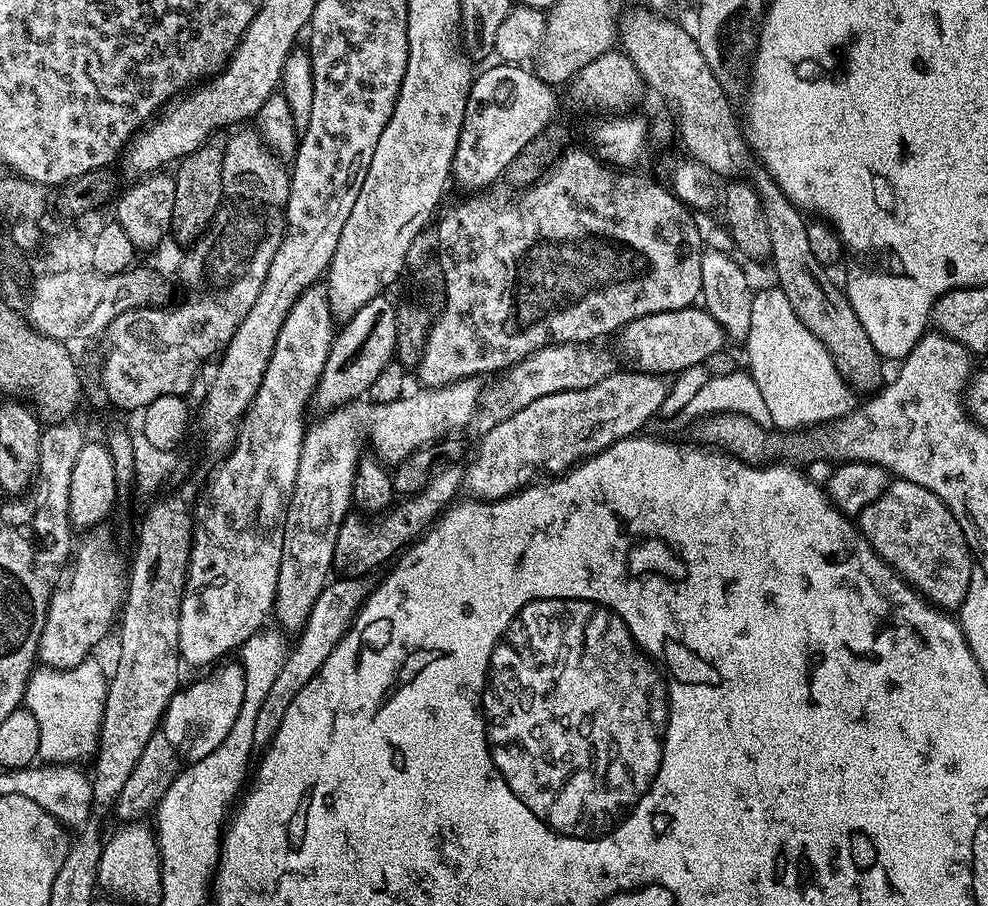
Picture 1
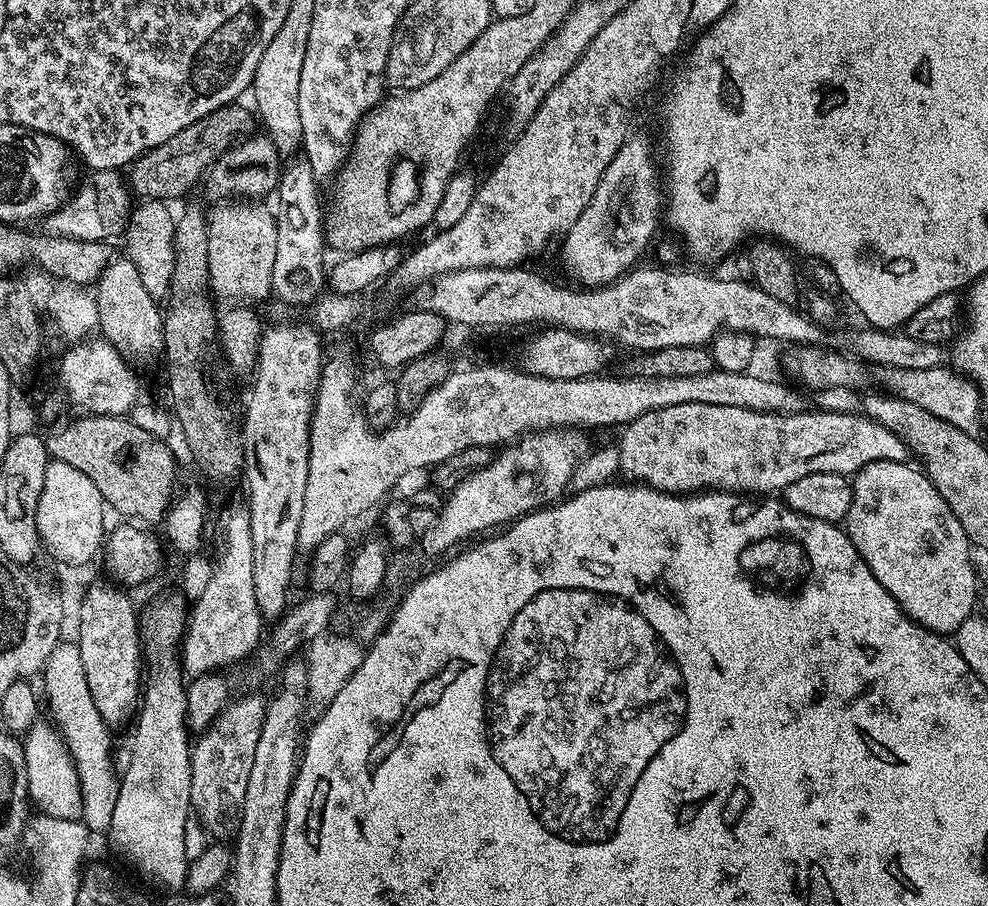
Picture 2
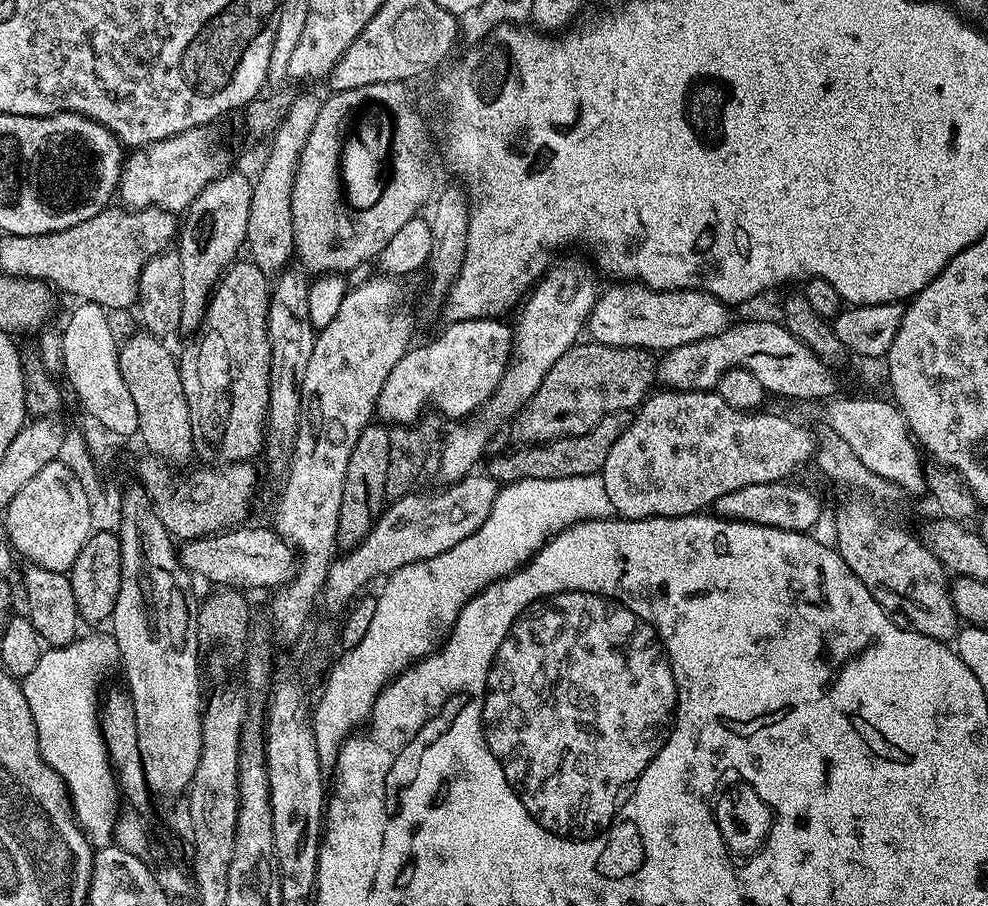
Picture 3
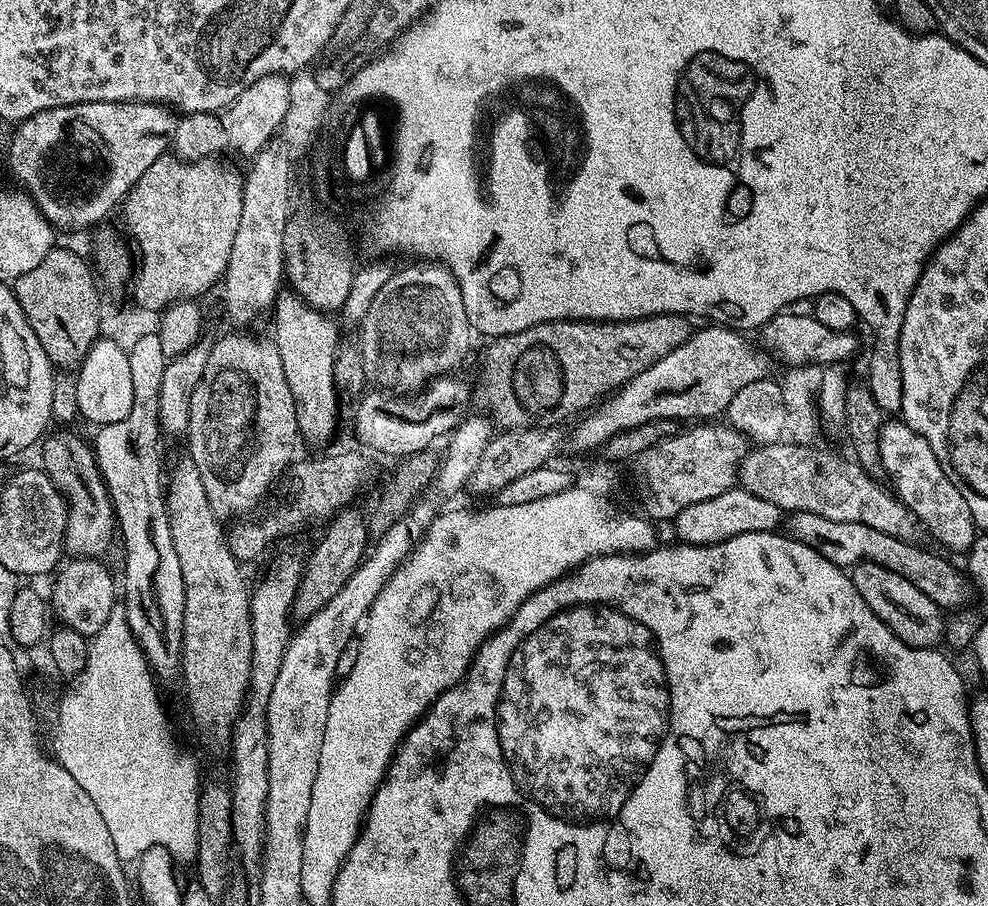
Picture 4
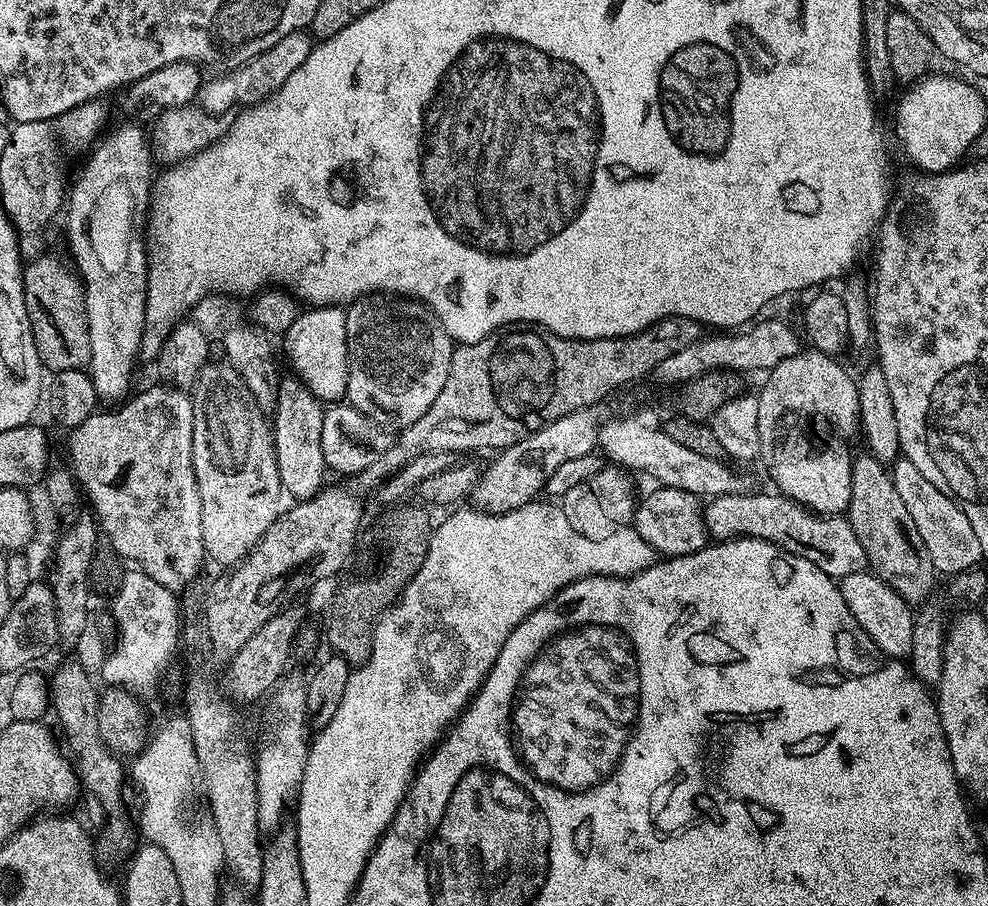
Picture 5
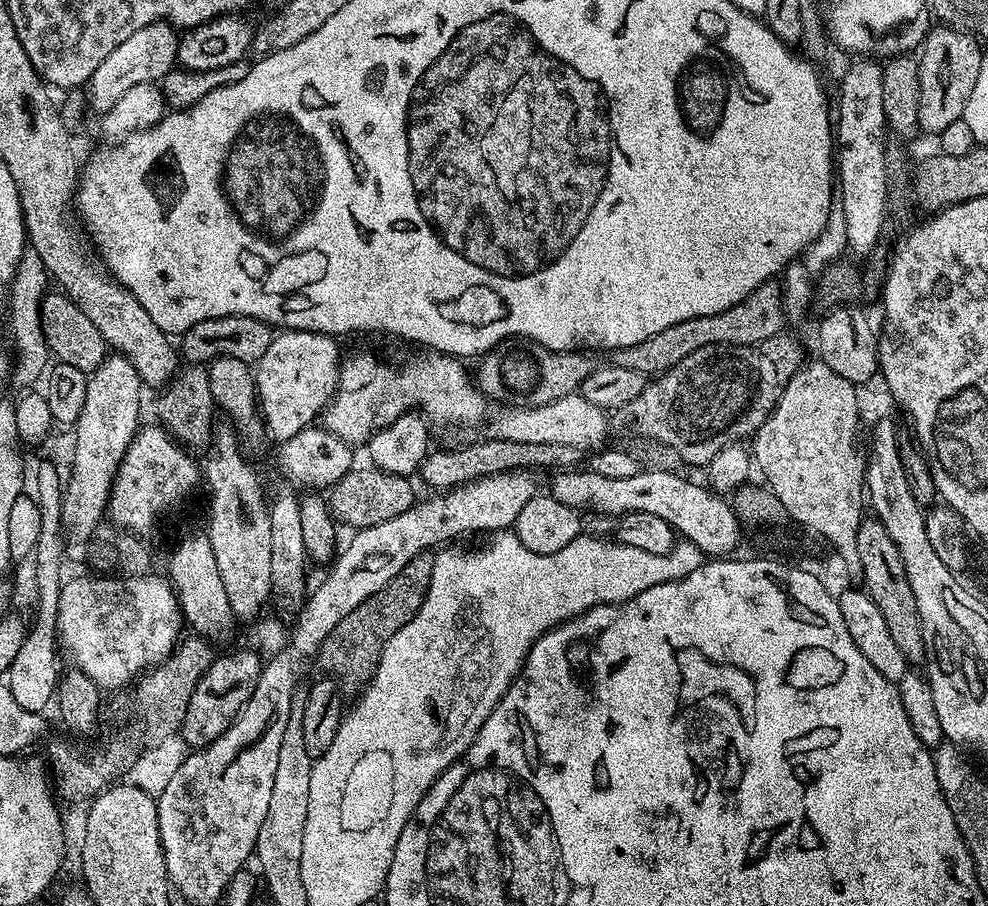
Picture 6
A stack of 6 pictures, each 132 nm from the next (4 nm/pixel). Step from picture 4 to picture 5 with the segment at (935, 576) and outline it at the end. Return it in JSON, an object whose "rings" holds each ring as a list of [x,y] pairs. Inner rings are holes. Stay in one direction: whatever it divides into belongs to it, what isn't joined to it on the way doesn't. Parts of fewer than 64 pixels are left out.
{"rings":[[[771,490],[772,492],[756,491],[722,494],[711,497],[704,504],[704,524],[708,527],[709,537],[713,541],[723,542],[741,536],[765,540],[798,558],[806,558],[806,562],[814,562],[814,566],[818,566],[818,570],[822,570],[827,576],[833,578],[858,574],[868,568],[866,550],[862,550],[862,542],[858,542],[858,534],[854,534],[850,522],[843,515],[820,515],[776,490]]]}

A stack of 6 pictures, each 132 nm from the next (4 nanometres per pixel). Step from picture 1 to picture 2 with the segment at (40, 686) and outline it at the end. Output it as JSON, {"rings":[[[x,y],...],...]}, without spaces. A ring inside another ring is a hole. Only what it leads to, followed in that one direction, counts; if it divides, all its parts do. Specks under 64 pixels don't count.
{"rings":[[[63,640],[57,643],[42,669],[43,676],[46,698],[50,701],[54,716],[53,723],[59,728],[61,739],[66,744],[79,775],[80,793],[83,798],[81,821],[87,826],[89,833],[105,835],[113,818],[120,783],[117,771],[115,773],[112,766],[112,732],[102,720],[88,689],[78,644],[75,641]]]}

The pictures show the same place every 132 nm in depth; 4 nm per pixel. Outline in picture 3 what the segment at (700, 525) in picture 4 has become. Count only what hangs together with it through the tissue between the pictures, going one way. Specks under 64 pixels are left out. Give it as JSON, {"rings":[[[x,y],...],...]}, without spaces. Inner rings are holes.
{"rings":[[[783,480],[762,482],[758,486],[744,486],[742,490],[722,494],[722,498],[718,498],[714,505],[715,515],[726,520],[741,520],[778,530],[811,533],[812,527],[819,522],[820,515],[824,512],[824,504],[810,489],[799,488],[792,483]]]}

